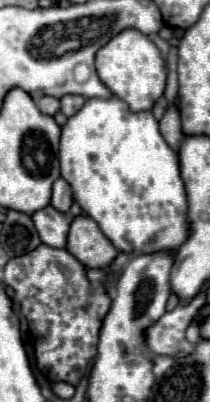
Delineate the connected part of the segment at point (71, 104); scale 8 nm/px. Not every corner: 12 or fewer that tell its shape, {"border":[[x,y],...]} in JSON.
{"border":[[83,96],[61,98],[61,112],[73,116],[83,104]]}

